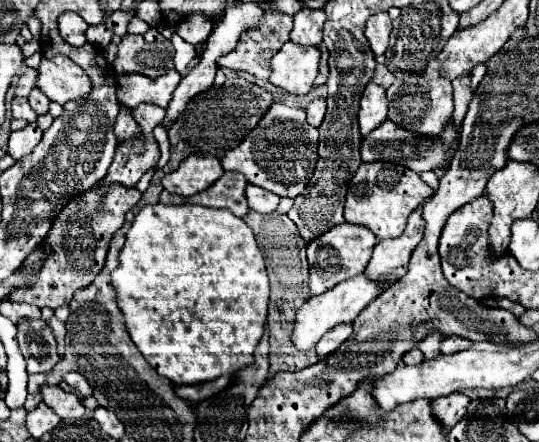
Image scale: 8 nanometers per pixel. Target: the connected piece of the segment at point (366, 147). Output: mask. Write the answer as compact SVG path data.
M384 120L376 130L372 130L368 136L362 136L360 142L360 158L362 162L392 162L392 164L400 164L406 166L414 172L426 172L426 170L434 170L436 166L440 166L444 162L444 152L448 148L456 148L458 146L458 130L452 126L452 122L446 126L446 130L442 132L440 140L422 140L420 136L396 126L390 120Z

